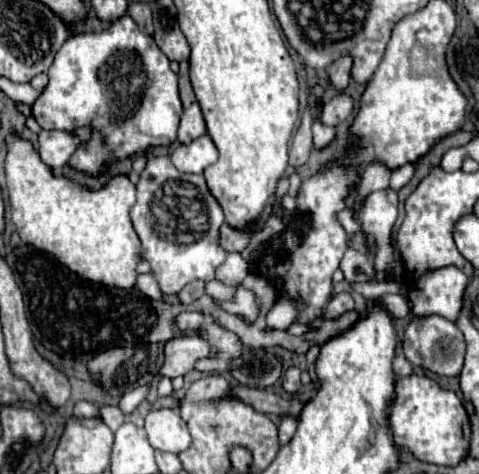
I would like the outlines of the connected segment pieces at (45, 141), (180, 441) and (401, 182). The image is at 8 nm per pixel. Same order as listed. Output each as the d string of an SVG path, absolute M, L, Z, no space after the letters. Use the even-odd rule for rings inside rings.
M83 127L77 129L75 133L61 133L61 131L41 131L39 133L39 157L45 165L49 165L51 169L63 167L71 153L83 143L87 141L87 137L91 135L91 129Z
M153 409L145 417L145 429L151 447L169 453L181 453L191 445L191 433L187 423L175 409Z
M403 165L395 171L391 171L391 185L389 187L393 191L399 191L401 187L405 187L411 181L413 175L415 175L415 165Z

